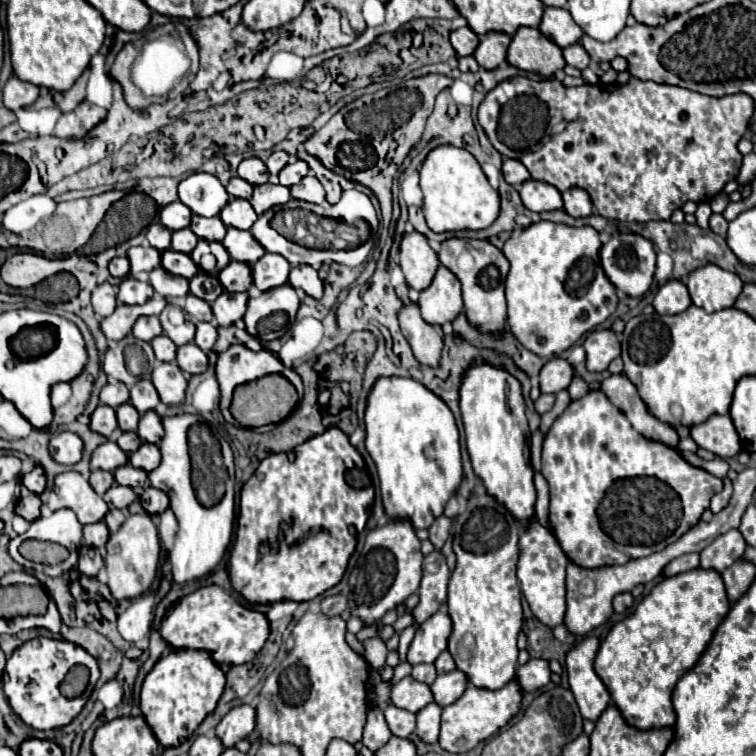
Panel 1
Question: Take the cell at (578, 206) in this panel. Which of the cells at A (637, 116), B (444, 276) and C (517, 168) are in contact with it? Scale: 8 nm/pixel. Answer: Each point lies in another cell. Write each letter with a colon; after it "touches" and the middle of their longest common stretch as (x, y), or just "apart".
A: touches (586, 192)
B: apart
C: apart

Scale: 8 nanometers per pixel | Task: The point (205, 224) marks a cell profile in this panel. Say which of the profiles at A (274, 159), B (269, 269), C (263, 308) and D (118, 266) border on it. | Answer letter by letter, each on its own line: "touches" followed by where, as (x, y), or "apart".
A: apart
B: apart
C: apart
D: apart

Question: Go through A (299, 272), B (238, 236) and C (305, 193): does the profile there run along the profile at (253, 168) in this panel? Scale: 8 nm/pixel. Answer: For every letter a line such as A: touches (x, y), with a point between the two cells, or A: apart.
A: apart
B: apart
C: apart

